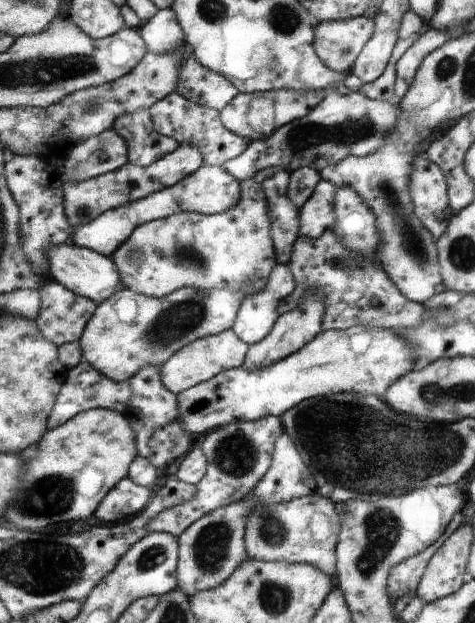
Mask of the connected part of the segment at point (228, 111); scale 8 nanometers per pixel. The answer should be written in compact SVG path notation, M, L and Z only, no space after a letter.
M240 93L232 103L226 105L222 111L218 112L218 117L222 121L222 125L236 133L240 137L246 138L249 141L257 139L266 139L266 135L260 135L252 129L250 121L248 121L248 111L250 111L250 101L252 101L252 93Z

